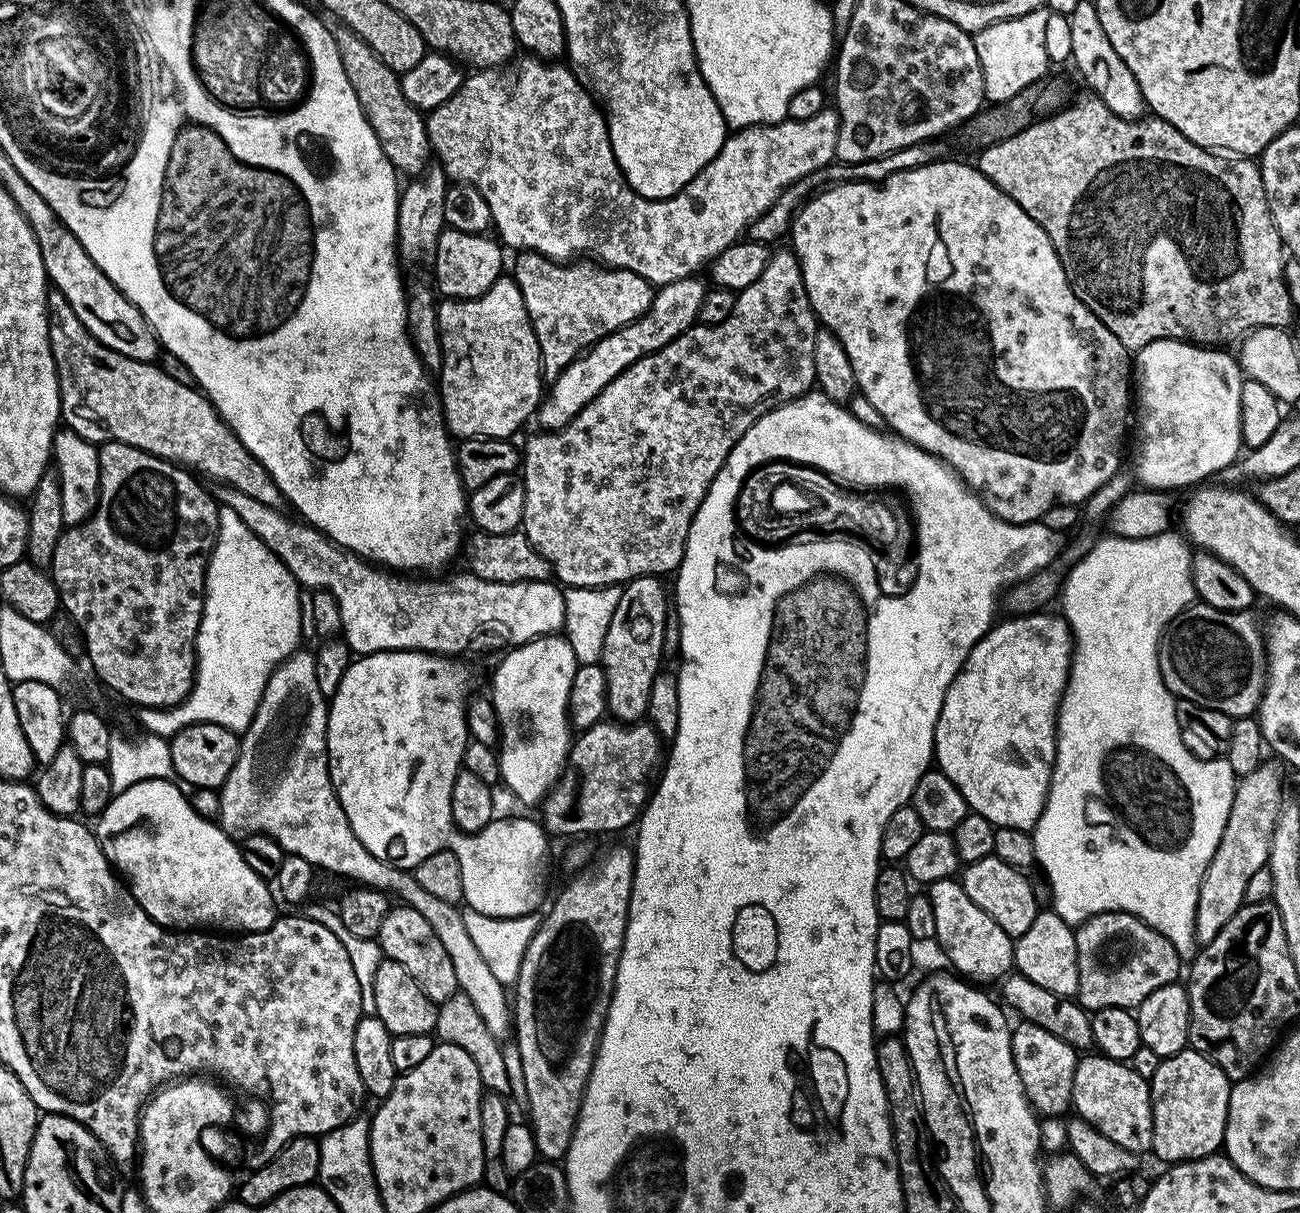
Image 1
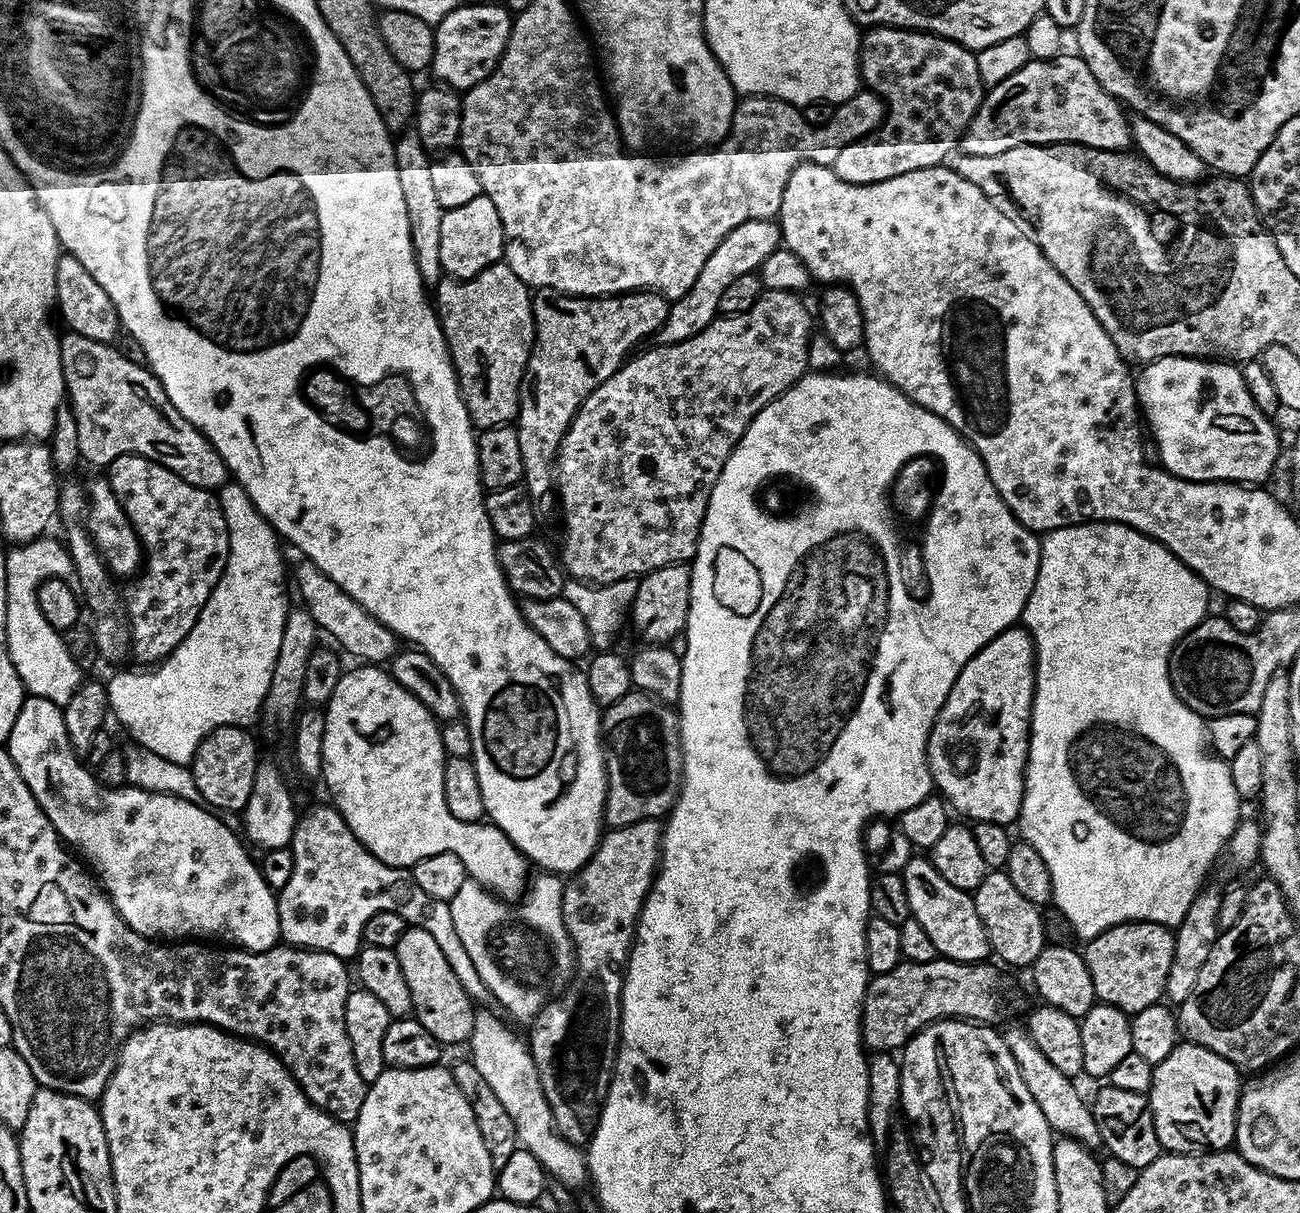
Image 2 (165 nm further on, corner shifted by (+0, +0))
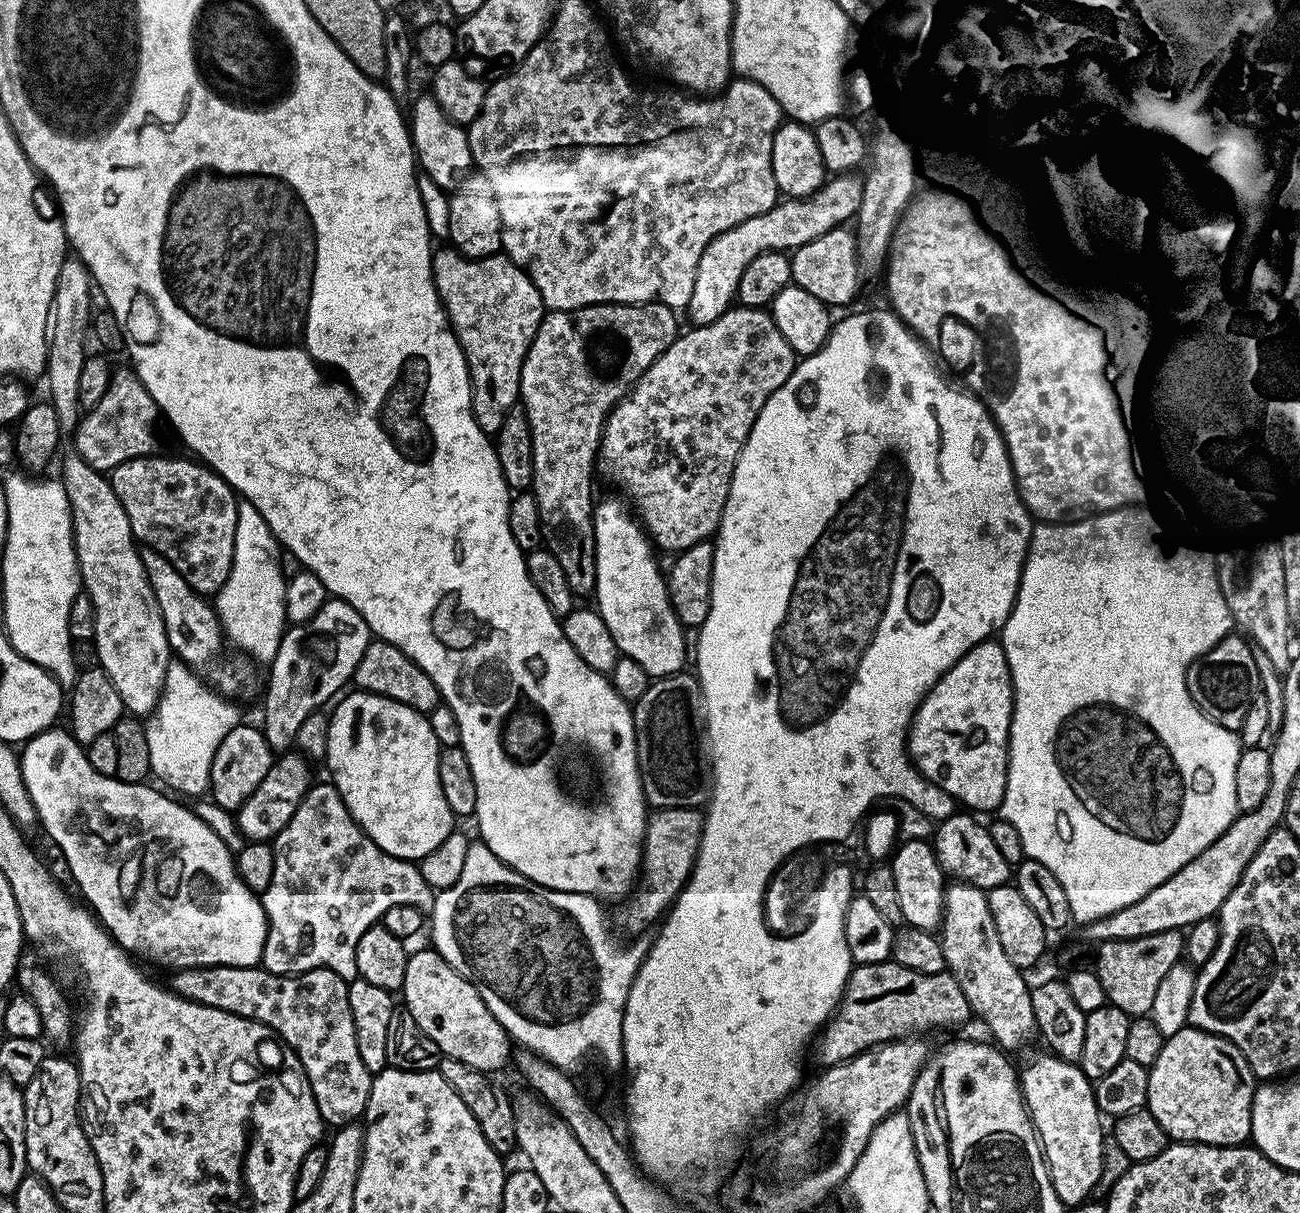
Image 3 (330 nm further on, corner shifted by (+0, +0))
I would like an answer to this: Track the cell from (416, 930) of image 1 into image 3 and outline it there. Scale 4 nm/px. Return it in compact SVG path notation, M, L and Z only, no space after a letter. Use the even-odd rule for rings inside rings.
M425 946L421 952L413 951L409 955L402 989L403 996L403 1007L407 1008L408 1013L414 1018L414 1022L418 1022L418 1026L422 1026L422 1030L426 1034L430 1034L430 1038L434 1038L434 1042L438 1042L438 1050L447 1059L457 1060L474 1070L489 1074L496 1074L496 1071L507 1060L509 1063L514 1052L514 1044L508 1031L498 1023L494 1014L490 1014L486 1002L482 1002L475 986L466 978L462 978L462 974L458 974L458 970L454 970L454 966L450 966L450 962L446 962L431 947Z

